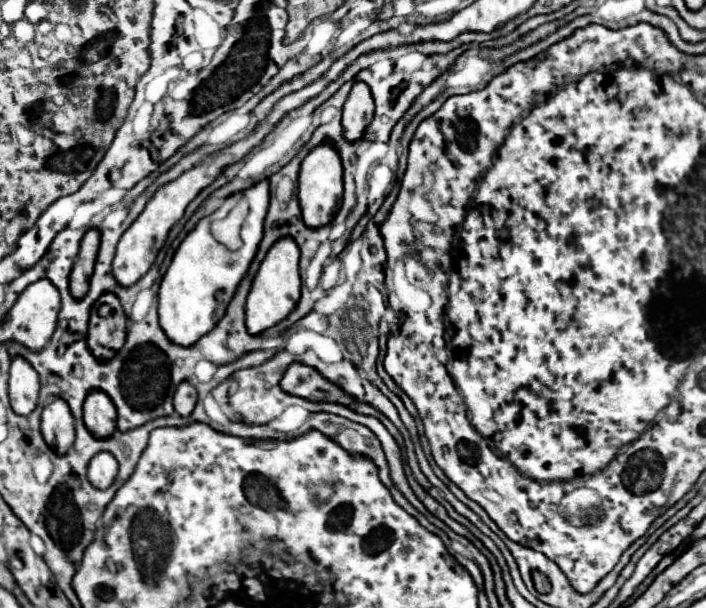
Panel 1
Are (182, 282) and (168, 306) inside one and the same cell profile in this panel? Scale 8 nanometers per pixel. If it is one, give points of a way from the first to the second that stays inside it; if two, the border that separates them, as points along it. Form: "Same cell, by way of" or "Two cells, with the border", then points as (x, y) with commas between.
Same cell, by way of (175, 294)

